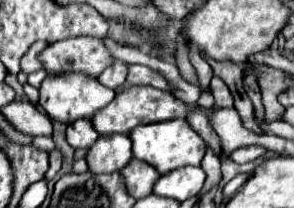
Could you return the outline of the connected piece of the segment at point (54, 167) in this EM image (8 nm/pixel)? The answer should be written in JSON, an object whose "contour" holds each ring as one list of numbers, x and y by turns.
{"contour":[[52,150,50,152,50,168,48,168,44,180,52,180,56,176,56,172,60,170,60,166,62,166,62,156,60,156,58,150]]}

